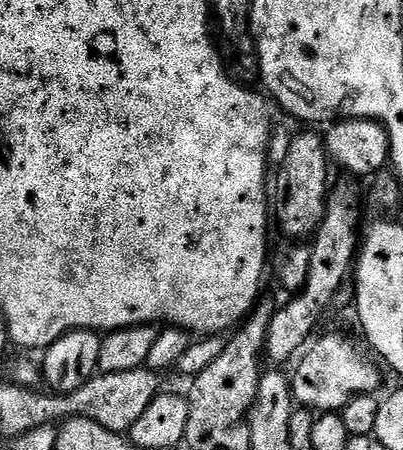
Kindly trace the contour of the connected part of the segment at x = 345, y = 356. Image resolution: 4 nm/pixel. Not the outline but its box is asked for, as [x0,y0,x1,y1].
[292,334,381,412]

